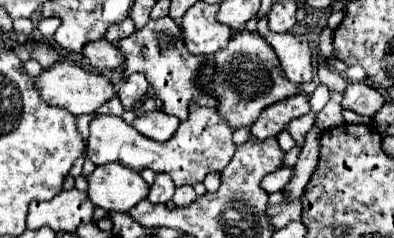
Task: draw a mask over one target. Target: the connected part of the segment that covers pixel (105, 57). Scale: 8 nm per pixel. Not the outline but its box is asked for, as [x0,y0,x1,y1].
[81,40,125,70]

